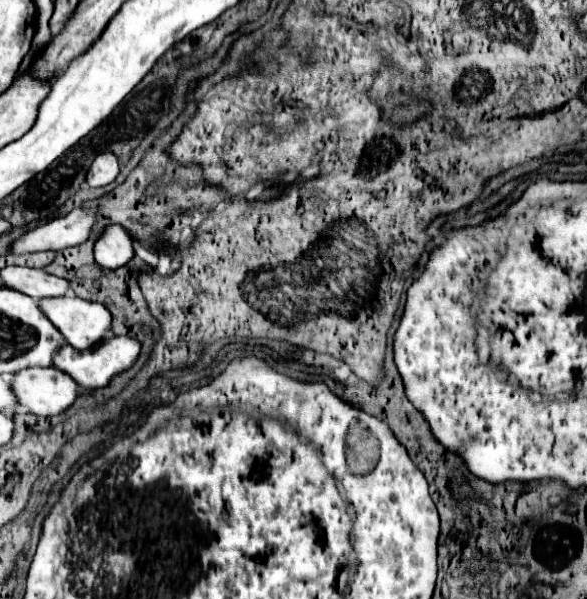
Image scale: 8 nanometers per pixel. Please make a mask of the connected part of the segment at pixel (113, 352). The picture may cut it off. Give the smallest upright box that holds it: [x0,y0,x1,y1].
[53,335,139,391]

